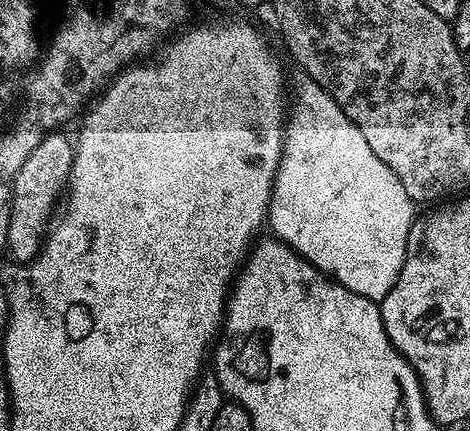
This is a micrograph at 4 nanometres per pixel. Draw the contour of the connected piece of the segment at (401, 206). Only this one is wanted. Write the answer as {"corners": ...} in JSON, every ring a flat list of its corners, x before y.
{"corners":[[303,78,295,96,293,92,293,103,290,105,285,125,283,157,275,175,275,185,271,191,269,228,275,231,272,232,274,239,282,240,283,243,288,244,293,251,298,252,300,256,304,256,313,267,318,268,320,272,324,272,326,276,331,277,341,286,353,290,359,296,379,302,382,301,385,294,389,294,389,290,393,290,393,286,403,269,403,263,407,257,407,239,413,219,411,208,413,209,413,202,409,198,409,194,405,194,405,186,401,186,397,174,393,174,393,170,389,170,389,166,385,166,385,162,381,162,381,158,377,158,377,154,373,154,373,150,369,150,369,142,365,142,365,134,361,134,359,127,343,113,341,106,337,106,335,99,317,81]]}

